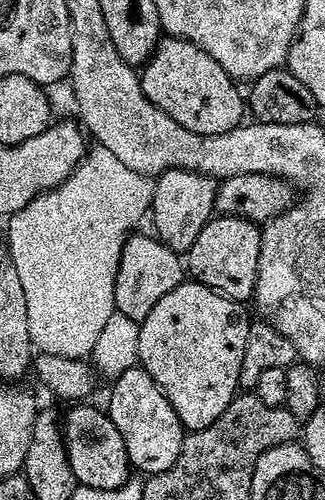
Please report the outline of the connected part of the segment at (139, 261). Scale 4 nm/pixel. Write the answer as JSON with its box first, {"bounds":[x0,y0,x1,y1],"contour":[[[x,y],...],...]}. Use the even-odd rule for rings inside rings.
{"bounds":[115,234,183,323],"contour":[[[130,234],[123,244],[115,276],[115,310],[138,323],[151,312],[151,308],[155,308],[155,304],[159,304],[159,300],[163,300],[163,296],[167,296],[167,292],[171,292],[171,288],[183,281],[182,259],[156,236],[146,234]]]}

